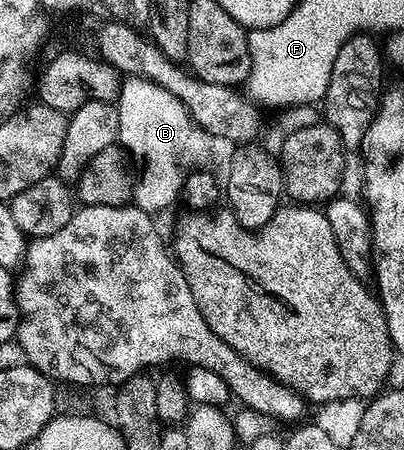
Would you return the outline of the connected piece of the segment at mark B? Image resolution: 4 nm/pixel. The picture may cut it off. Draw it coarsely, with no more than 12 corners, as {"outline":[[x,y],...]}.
{"outline":[[151,80],[119,83],[134,204],[174,205],[193,172],[226,176],[238,146]]}

